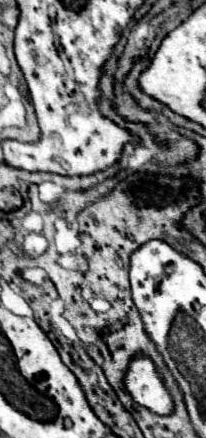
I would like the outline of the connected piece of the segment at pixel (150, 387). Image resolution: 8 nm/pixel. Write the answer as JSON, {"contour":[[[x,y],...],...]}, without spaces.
{"contour":[[[135,355],[123,377],[123,385],[131,399],[157,415],[171,415],[173,399],[167,391],[157,365],[147,355]]]}

